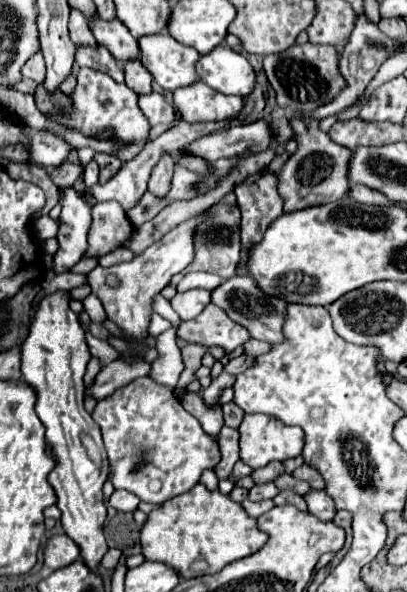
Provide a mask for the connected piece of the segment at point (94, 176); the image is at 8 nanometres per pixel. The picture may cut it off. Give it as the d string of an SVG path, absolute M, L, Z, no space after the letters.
M91 161L87 167L85 167L85 173L83 173L83 181L87 187L93 187L99 179L99 167L95 161Z

